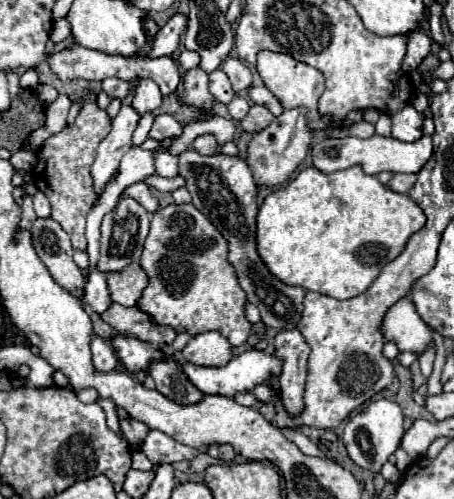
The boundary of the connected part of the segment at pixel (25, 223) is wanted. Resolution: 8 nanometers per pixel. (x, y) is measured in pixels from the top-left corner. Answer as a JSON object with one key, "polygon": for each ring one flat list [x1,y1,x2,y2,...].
{"polygon":[[24,194,22,196,24,204,22,204,22,222,20,222,20,228,30,228,36,220,36,214,32,210,32,196,30,194]]}

